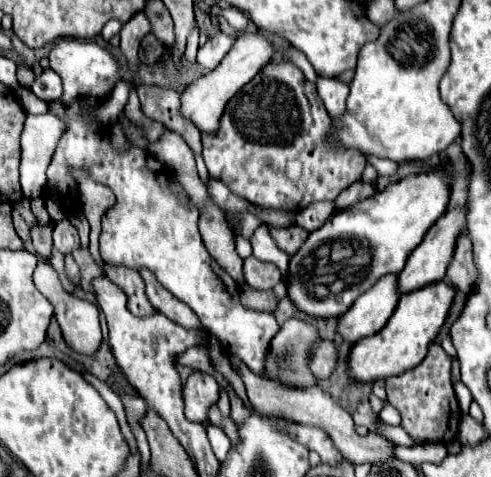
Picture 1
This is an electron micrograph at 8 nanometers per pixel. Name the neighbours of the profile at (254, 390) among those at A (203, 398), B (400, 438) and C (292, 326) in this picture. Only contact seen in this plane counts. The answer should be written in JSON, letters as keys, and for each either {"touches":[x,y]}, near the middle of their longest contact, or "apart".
{"A":"apart","B":{"touches":[385,438]},"C":{"touches":[286,384]}}

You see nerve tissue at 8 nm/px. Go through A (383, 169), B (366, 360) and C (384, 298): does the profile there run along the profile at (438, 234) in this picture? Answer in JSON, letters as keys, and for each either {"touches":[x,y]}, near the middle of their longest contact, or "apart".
{"A":"apart","B":{"touches":[424,286]},"C":{"touches":[398,284]}}

